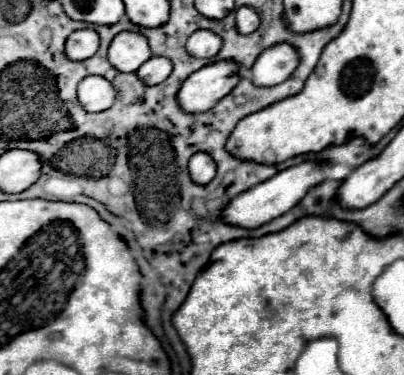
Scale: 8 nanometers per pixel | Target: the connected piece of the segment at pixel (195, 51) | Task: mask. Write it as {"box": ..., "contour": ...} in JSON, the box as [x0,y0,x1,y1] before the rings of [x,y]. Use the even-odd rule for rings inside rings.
{"box":[187,30,223,58],"contour":[[[197,30],[187,40],[187,52],[195,58],[213,58],[223,44],[223,38],[213,30]]]}

